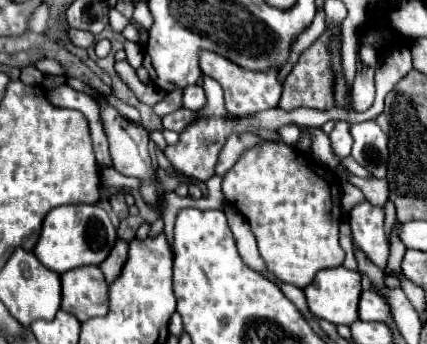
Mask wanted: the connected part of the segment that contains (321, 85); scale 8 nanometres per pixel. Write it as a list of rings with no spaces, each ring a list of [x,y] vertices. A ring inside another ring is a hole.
[[[339,28],[327,30],[311,48],[307,48],[295,68],[289,72],[289,76],[283,82],[283,94],[279,106],[283,110],[293,110],[293,108],[315,108],[315,110],[331,110],[333,108],[333,72],[331,72],[331,56],[327,54],[327,40],[331,34],[337,34]]]

